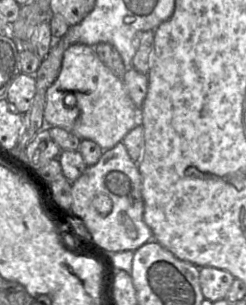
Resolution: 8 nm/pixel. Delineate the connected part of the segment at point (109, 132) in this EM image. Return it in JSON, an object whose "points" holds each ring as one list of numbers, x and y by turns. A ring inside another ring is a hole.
{"points":[[72,44,63,54,57,78,47,89,43,116,47,127,59,127,81,140,92,140,105,151,123,142,124,137,139,124,139,107,129,97,122,79,99,59,94,47]]}

